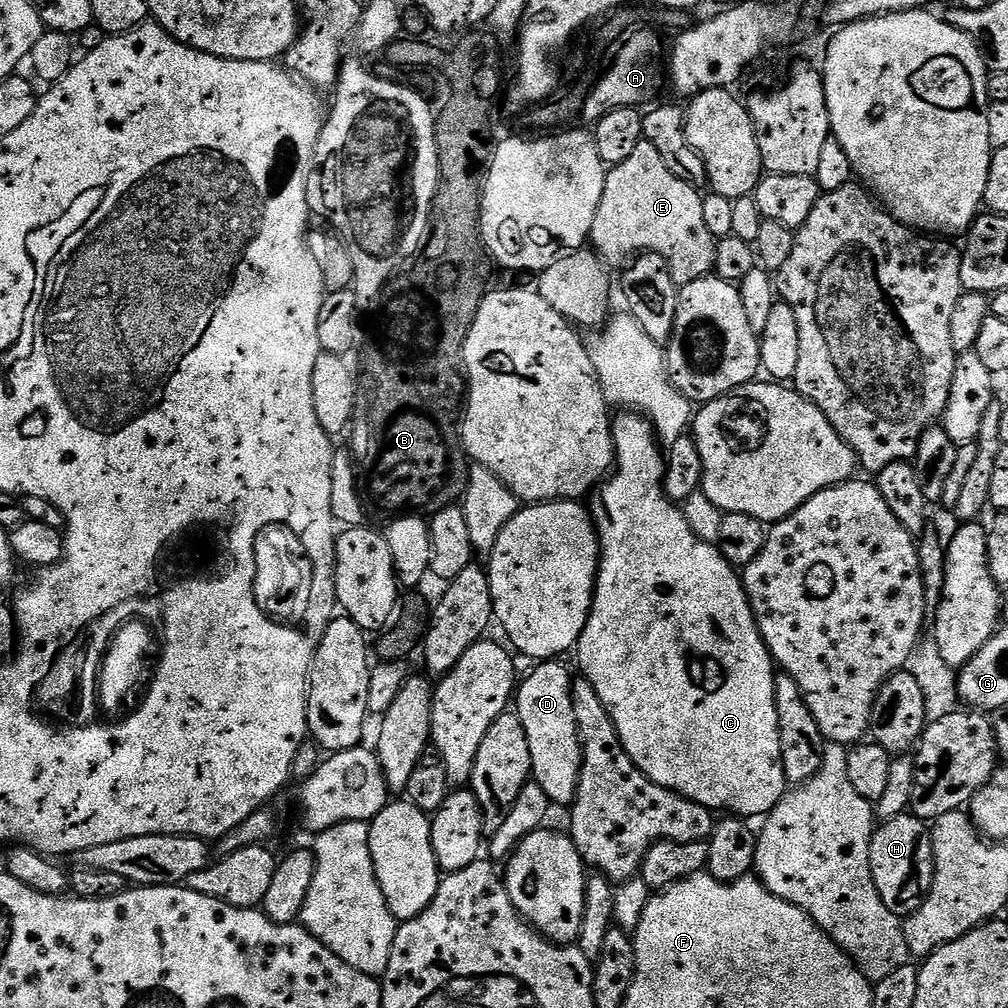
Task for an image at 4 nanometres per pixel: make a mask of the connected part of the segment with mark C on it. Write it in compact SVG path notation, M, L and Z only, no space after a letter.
M624 410L619 415L620 417L612 420L614 467L607 479L599 485L595 493L596 501L590 504L596 535L600 537L600 566L596 569L596 593L592 596L592 613L588 616L579 642L576 643L574 657L576 656L581 670L584 671L581 672L583 679L588 680L590 686L594 686L594 694L598 694L602 706L610 714L626 754L630 754L633 762L655 784L668 788L679 796L685 796L687 800L698 802L709 810L725 808L728 811L725 813L736 818L763 818L774 810L774 806L778 806L778 802L790 788L782 762L778 710L774 706L777 669L756 625L741 573L724 557L715 543L703 541L694 534L684 516L683 507L664 492L666 456L658 443L655 428L647 417L634 410Z

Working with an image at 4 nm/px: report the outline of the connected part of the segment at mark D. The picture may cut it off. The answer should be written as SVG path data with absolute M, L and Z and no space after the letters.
M540 662L528 677L521 679L518 691L514 696L514 711L519 716L526 730L526 742L530 742L530 758L532 759L531 779L542 790L546 790L546 798L553 805L571 805L576 799L576 791L580 785L580 767L584 761L584 749L580 743L580 731L576 728L574 706L572 705L572 681L560 662Z

